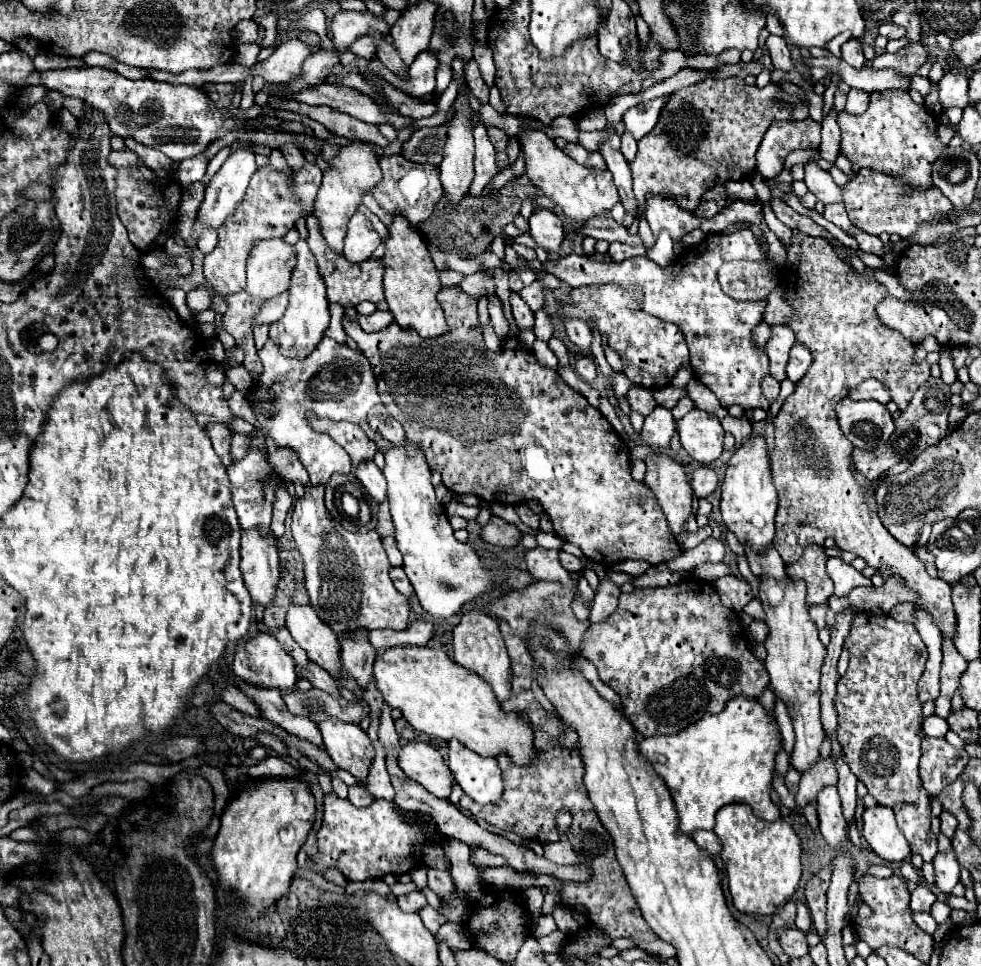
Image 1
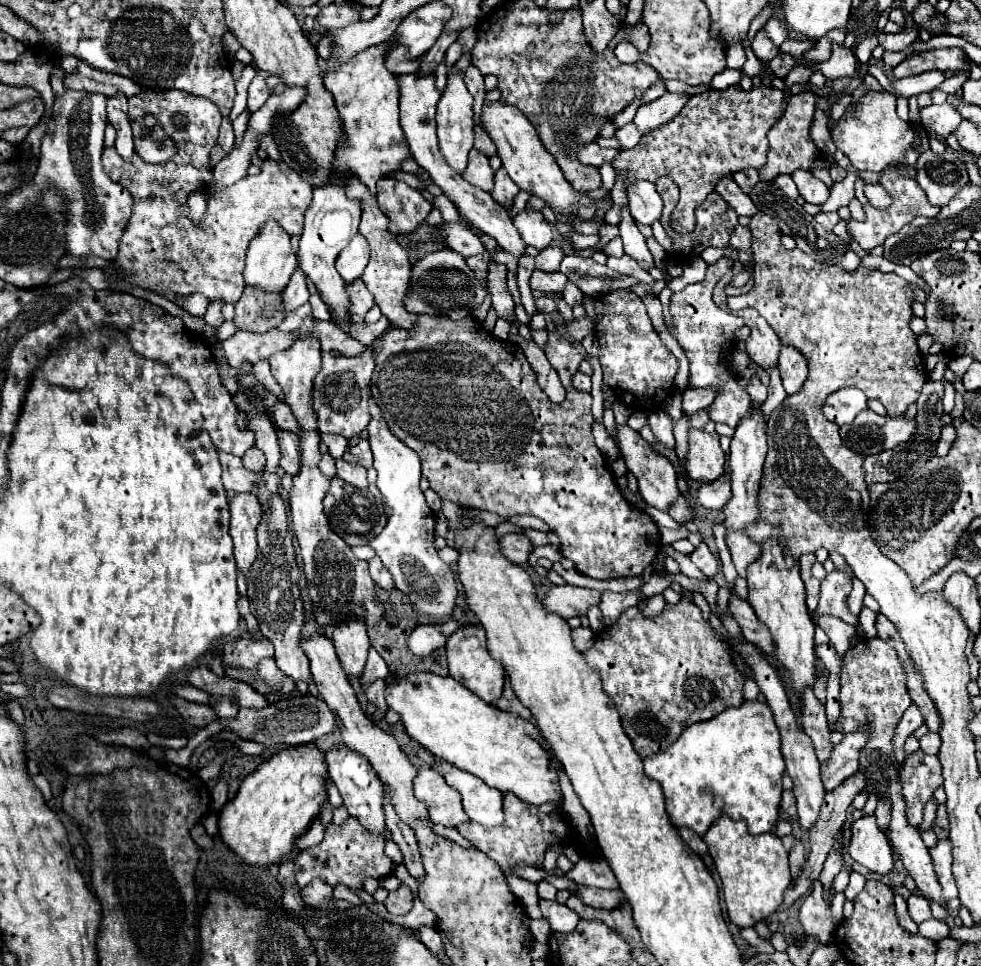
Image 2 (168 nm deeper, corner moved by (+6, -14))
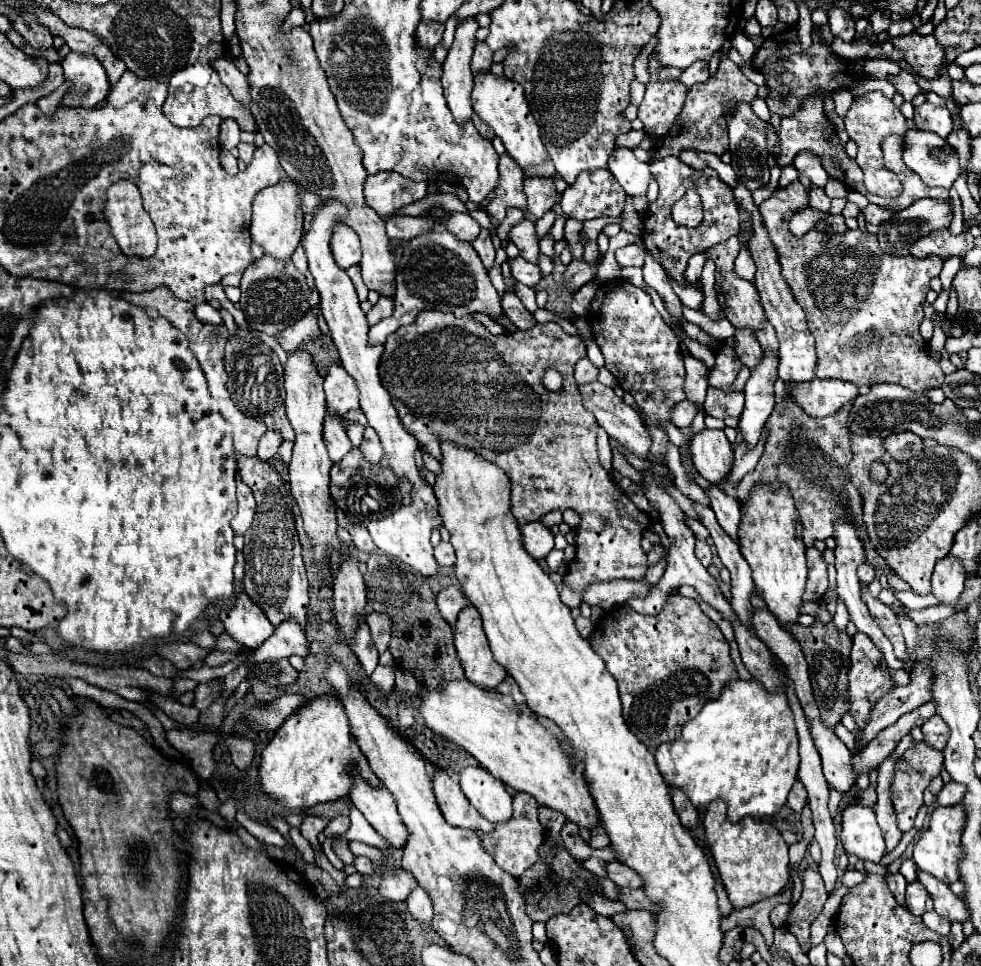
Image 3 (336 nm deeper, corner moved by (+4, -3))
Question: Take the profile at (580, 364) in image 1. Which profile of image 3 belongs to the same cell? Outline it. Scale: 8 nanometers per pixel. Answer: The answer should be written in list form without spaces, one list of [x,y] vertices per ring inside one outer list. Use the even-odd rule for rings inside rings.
[[[583,357],[577,365],[575,365],[575,381],[579,383],[579,385],[583,385],[583,383],[591,383],[591,381],[595,381],[597,379],[597,367],[587,359],[587,357]]]

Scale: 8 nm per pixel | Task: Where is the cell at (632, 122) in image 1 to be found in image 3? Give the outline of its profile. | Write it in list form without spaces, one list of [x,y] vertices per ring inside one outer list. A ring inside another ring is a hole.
[[[693,63],[693,67],[687,67],[681,77],[679,77],[679,83],[683,83],[687,89],[693,87],[695,83],[703,83],[705,79],[709,79],[709,69],[707,69],[707,63]]]

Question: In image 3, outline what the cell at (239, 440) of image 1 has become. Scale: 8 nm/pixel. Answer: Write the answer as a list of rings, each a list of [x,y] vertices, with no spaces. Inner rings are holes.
[[[267,431],[261,439],[259,439],[259,447],[257,447],[257,457],[259,459],[273,459],[277,455],[279,445],[283,443],[283,437],[277,431]]]

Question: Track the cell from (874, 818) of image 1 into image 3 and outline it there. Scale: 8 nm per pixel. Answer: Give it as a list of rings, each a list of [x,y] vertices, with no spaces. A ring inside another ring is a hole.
[[[851,805],[843,811],[841,841],[847,853],[857,855],[863,861],[879,863],[885,855],[885,839],[875,821],[873,809],[863,805]]]

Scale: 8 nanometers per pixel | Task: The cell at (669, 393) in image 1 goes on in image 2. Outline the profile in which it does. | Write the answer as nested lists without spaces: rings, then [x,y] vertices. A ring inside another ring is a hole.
[[[707,386],[707,388],[687,388],[683,392],[683,412],[687,414],[695,414],[697,410],[709,408],[711,402],[715,400],[717,390]]]

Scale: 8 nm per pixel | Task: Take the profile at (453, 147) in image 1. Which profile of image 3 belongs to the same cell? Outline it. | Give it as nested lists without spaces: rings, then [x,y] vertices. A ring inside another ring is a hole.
[[[473,17],[463,21],[455,31],[455,41],[443,63],[443,79],[441,79],[443,93],[459,127],[465,127],[465,123],[471,121],[471,115],[473,115],[473,105],[471,105],[473,73],[469,63],[471,63],[471,55],[475,47],[477,29],[479,27]]]

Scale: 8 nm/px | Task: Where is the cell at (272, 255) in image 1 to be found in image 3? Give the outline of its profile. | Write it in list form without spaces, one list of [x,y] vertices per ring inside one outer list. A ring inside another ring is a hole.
[[[281,181],[257,193],[253,201],[253,219],[249,231],[253,243],[261,245],[265,255],[273,255],[273,259],[287,259],[293,255],[303,233],[303,213],[297,201],[297,187],[291,181]]]

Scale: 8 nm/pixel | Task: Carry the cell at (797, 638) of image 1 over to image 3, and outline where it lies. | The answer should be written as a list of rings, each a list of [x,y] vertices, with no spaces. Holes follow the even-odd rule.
[[[757,485],[757,487],[753,487],[751,493],[753,495],[749,497],[749,503],[743,507],[743,517],[741,517],[741,525],[739,525],[741,553],[753,571],[753,583],[761,591],[767,609],[775,615],[775,619],[781,625],[795,625],[797,619],[801,617],[803,591],[805,591],[805,581],[807,581],[805,545],[801,541],[801,523],[797,519],[797,509],[793,507],[793,499],[789,499],[789,493],[785,489],[777,491],[773,487]]]

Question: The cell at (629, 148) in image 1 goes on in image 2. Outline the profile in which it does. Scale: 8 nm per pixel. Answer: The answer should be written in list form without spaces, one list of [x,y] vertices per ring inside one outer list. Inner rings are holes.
[[[631,122],[631,124],[625,124],[623,128],[619,128],[615,136],[621,140],[621,148],[623,148],[623,150],[627,150],[627,148],[633,148],[633,146],[639,142],[641,132],[639,132],[639,130],[637,130],[637,126]]]

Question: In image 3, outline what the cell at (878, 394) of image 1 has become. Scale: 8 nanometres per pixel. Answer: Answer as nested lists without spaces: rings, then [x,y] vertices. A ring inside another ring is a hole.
[[[813,379],[793,387],[793,397],[811,417],[835,415],[847,403],[853,403],[857,395],[859,387],[855,383],[837,379]]]

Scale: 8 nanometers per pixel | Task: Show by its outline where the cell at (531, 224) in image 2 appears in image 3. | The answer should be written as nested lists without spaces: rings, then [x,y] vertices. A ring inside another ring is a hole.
[[[525,179],[525,195],[527,195],[527,213],[541,219],[551,207],[559,201],[559,195],[553,187],[553,179]]]

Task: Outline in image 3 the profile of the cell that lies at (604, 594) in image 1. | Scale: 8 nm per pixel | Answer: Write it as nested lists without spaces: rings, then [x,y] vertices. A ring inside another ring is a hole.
[[[659,561],[657,565],[651,565],[651,567],[647,569],[647,575],[645,575],[645,581],[647,581],[649,585],[653,585],[653,583],[657,583],[657,581],[661,579],[661,575],[663,575],[663,571],[665,571],[665,561]]]

